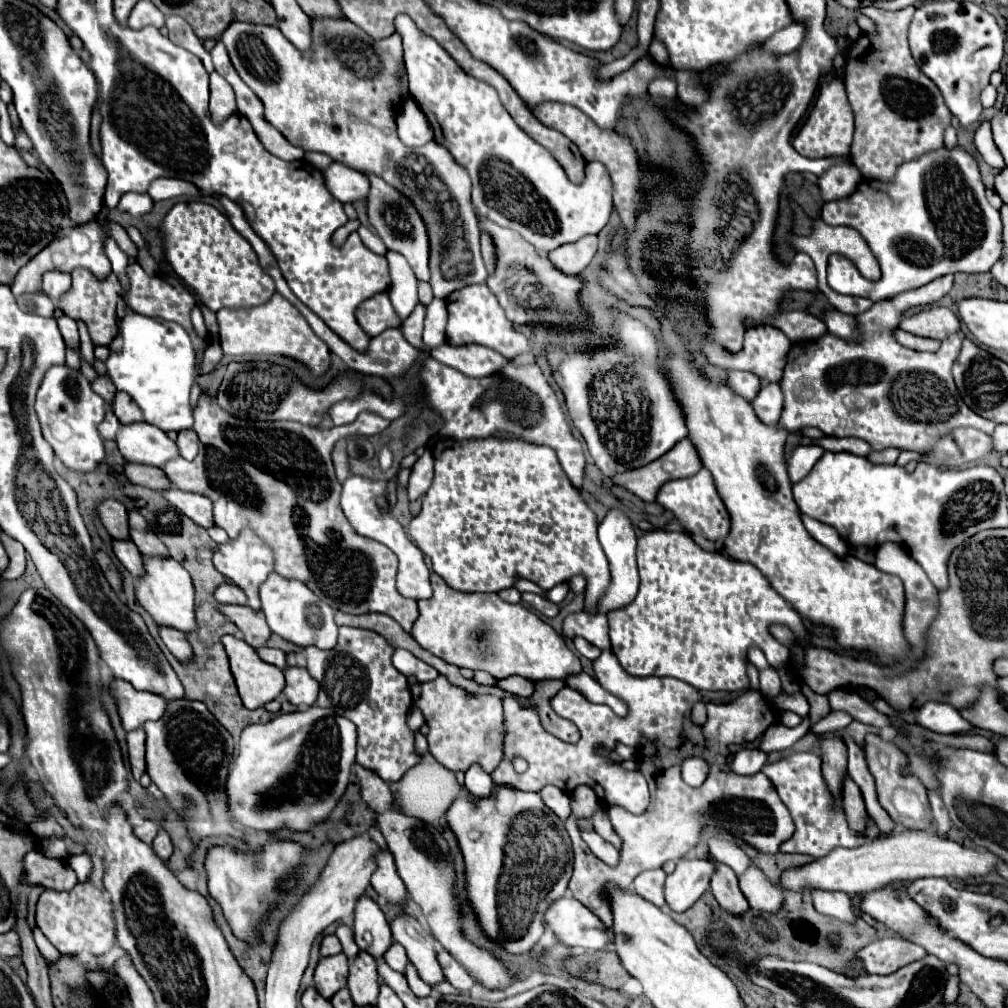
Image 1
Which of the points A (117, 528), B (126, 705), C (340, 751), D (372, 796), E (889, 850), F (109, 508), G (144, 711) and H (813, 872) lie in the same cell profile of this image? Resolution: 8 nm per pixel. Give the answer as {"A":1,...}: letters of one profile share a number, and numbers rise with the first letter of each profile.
{"A":1,"B":2,"C":3,"D":4,"E":5,"F":1,"G":2,"H":5}

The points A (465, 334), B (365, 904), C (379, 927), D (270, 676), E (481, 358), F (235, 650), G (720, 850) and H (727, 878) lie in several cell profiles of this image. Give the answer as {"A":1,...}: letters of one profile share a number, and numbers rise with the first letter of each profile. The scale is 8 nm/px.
{"A":1,"B":2,"C":2,"D":3,"E":4,"F":3,"G":5,"H":6}

